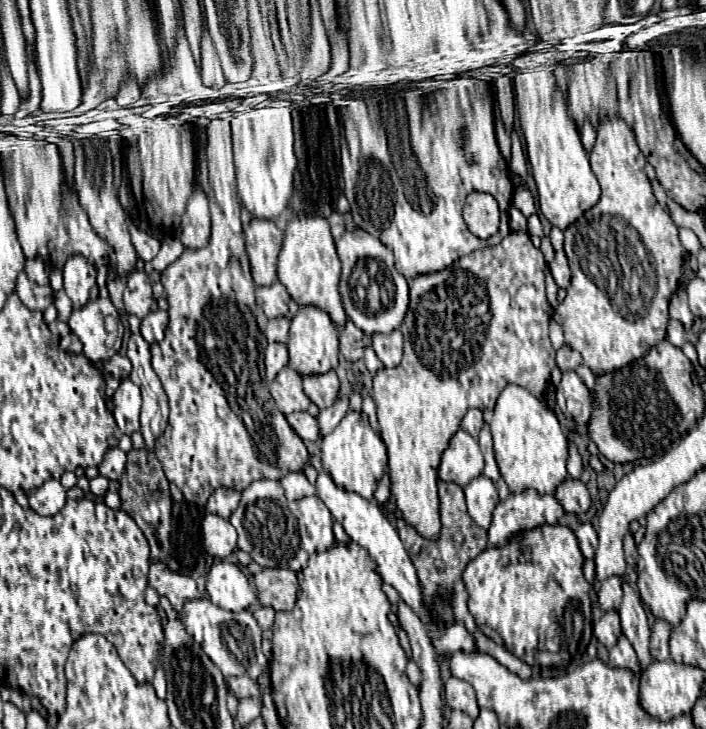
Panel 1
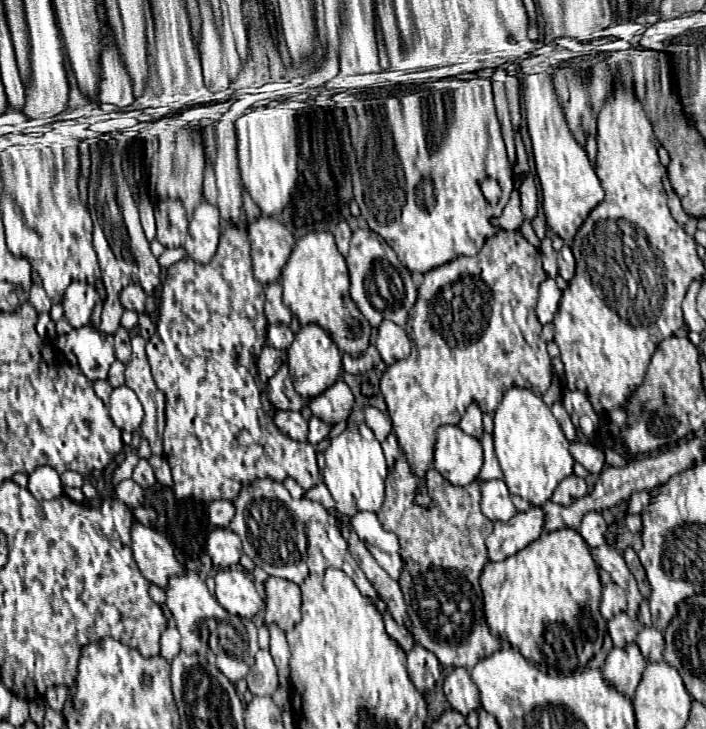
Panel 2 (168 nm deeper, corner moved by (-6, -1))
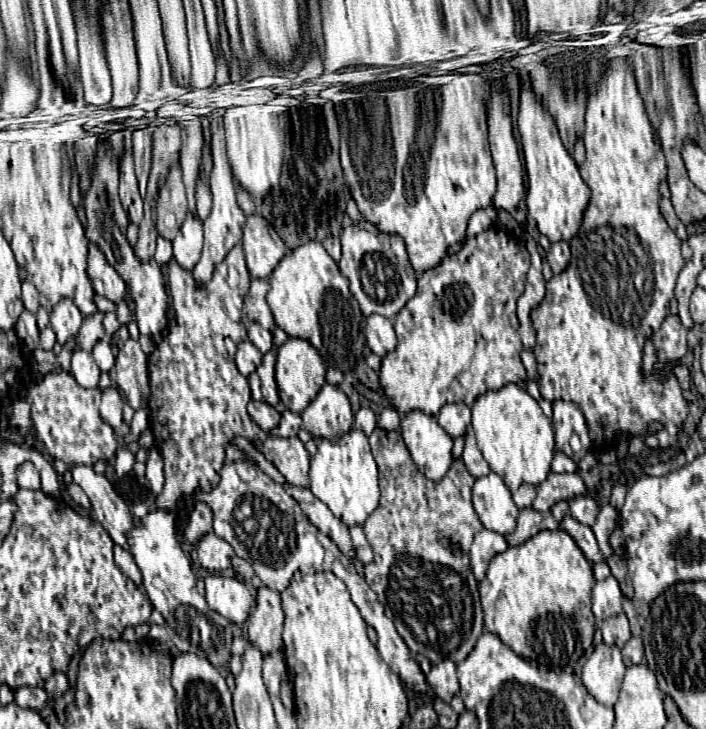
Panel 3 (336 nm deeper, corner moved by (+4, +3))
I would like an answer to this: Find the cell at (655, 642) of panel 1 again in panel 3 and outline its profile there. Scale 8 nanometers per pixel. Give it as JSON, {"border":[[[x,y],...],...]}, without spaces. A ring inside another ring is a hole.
{"border":[[[631,637],[625,643],[625,647],[621,649],[621,653],[623,653],[623,661],[627,667],[643,663],[643,641],[641,641],[641,637]]]}

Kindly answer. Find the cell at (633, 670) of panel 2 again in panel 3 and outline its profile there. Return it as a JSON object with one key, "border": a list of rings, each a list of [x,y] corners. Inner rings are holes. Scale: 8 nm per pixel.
{"border":[[[597,645],[589,661],[583,665],[581,681],[585,689],[601,703],[613,707],[619,697],[621,681],[625,675],[625,665],[621,659],[621,649],[615,645]]]}

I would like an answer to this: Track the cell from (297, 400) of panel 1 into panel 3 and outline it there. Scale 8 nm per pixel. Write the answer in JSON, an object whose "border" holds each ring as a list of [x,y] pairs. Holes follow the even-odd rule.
{"border":[[[271,349],[269,353],[263,355],[263,361],[257,367],[257,373],[251,373],[247,377],[253,400],[264,401],[269,405],[279,403],[279,393],[275,383],[275,359],[277,359],[277,351]]]}

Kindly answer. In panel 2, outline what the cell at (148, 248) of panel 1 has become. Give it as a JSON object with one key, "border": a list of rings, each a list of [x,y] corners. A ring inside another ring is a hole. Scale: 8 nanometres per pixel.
{"border":[[[161,201],[155,207],[157,241],[163,247],[179,247],[187,237],[187,217],[181,201]]]}

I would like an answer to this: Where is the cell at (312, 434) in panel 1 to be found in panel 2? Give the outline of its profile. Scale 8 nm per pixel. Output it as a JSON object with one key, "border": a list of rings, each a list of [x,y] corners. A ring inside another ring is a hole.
{"border":[[[277,411],[275,413],[275,423],[277,427],[287,433],[291,439],[295,441],[307,441],[307,419],[301,413],[293,413],[293,411]]]}

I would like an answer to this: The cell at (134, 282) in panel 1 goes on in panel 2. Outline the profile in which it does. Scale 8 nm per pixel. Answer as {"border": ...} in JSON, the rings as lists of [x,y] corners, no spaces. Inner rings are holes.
{"border":[[[131,283],[121,291],[121,303],[125,309],[145,313],[145,301],[147,301],[147,293],[143,291],[141,285]]]}

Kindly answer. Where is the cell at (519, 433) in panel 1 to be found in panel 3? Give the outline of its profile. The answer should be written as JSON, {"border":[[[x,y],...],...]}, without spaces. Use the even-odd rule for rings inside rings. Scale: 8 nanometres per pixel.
{"border":[[[509,383],[499,391],[485,391],[471,405],[471,413],[471,425],[479,451],[483,453],[491,471],[501,475],[511,491],[517,491],[523,483],[541,485],[547,479],[551,459],[555,455],[551,421],[523,387]]]}

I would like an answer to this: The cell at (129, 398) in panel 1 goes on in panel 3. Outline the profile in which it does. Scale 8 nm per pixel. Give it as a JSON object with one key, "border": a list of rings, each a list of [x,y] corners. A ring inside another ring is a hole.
{"border":[[[105,389],[105,391],[103,391],[103,401],[101,401],[99,413],[101,413],[101,419],[103,419],[109,427],[113,427],[115,431],[119,431],[121,425],[123,425],[121,411],[123,411],[121,395],[119,395],[115,389]]]}

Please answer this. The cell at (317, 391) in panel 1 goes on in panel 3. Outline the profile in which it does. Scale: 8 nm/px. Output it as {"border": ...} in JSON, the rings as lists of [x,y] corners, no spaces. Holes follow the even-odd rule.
{"border":[[[323,385],[317,397],[301,413],[303,429],[315,439],[341,437],[353,429],[354,414],[347,395],[335,385]]]}

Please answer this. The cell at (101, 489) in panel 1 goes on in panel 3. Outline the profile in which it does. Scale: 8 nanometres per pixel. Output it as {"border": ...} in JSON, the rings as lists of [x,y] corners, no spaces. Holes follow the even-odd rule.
{"border":[[[143,407],[135,411],[130,425],[130,432],[124,437],[125,444],[128,445],[131,442],[136,442],[139,433],[149,427],[147,423],[149,423],[149,408]]]}

